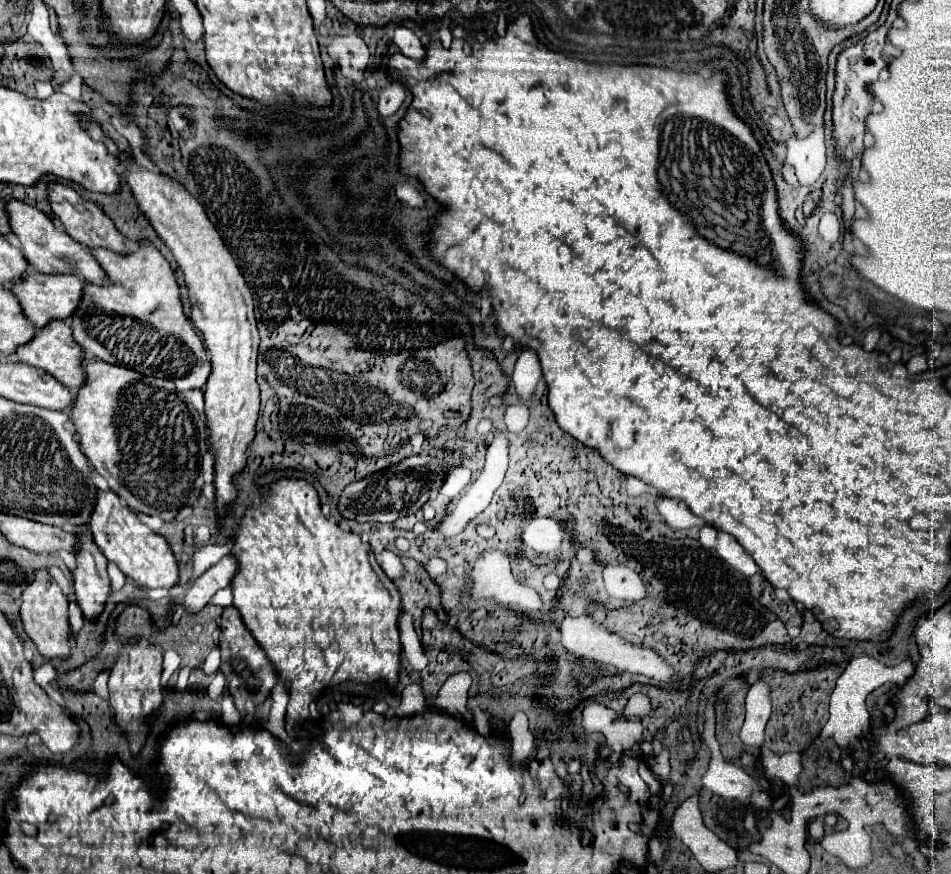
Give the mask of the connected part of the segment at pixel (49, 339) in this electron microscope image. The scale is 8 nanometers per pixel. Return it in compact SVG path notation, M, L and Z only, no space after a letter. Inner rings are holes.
M53 321L51 325L39 329L37 337L31 343L21 345L17 349L15 357L27 365L33 365L33 367L39 367L39 369L51 373L59 383L63 383L69 389L79 389L85 385L85 371L83 371L85 355L83 355L83 349L73 339L71 325L65 321Z

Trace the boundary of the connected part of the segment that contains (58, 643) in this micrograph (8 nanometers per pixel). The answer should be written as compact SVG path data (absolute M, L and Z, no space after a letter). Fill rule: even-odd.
M37 571L33 583L27 585L21 597L21 621L29 639L37 645L37 651L45 659L67 659L71 655L69 649L69 601L61 593L61 587L47 571Z

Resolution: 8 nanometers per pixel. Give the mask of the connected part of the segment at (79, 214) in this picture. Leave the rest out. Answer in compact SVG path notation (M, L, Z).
M59 183L49 185L49 203L51 203L53 213L55 213L55 217L57 217L57 223L59 223L75 241L79 241L81 245L85 245L85 247L89 247L89 249L103 247L103 249L109 249L109 251L115 251L115 253L123 253L123 255L129 253L129 249L125 247L125 237L115 229L113 221L111 221L93 201L81 197L75 189L65 187L65 185L59 185Z

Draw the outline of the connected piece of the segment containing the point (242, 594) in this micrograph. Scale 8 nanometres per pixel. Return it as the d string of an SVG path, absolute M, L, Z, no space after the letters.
M283 479L277 481L271 487L271 495L263 499L263 503L259 507L251 505L243 517L241 529L235 535L235 547L233 547L233 555L239 561L239 571L233 577L233 605L239 609L241 619L245 623L245 627L251 631L251 635L257 639L257 643L263 647L263 651L267 653L269 661L273 663L277 677L281 681L285 681L289 685L289 707L287 707L287 733L291 737L297 737L295 727L303 727L311 717L309 717L309 701L319 697L327 687L337 687L345 681L353 681L353 683L375 683L375 681L385 681L389 689L395 689L397 681L399 681L399 671L401 671L401 641L399 641L399 615L403 611L401 607L401 595L395 587L395 583L391 579L385 577L385 573L381 571L381 567L375 561L373 551L363 545L359 535L353 533L345 533L339 529L337 523L329 521L327 517L323 517L321 507L319 507L319 497L317 491L301 481L301 479Z

